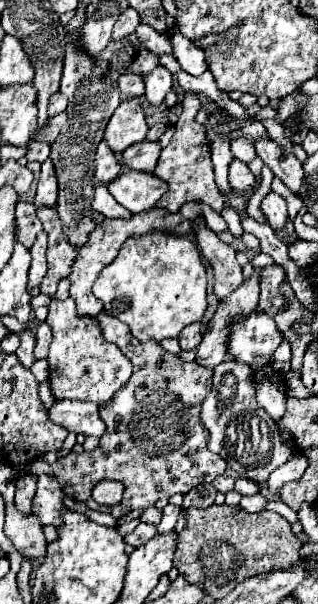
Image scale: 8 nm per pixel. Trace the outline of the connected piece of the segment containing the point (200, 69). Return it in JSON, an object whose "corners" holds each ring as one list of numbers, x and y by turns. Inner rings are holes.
{"corners":[[176,31,172,35,170,43,174,49,174,57,180,63,182,71,186,71,190,75,202,75,206,71,206,61,204,61,202,49,198,49,198,45,194,45,192,41,188,41,180,31]]}

